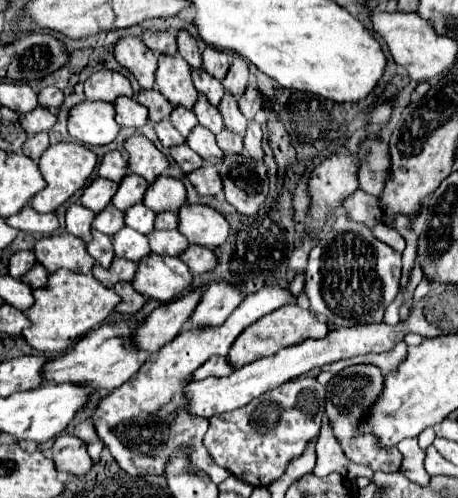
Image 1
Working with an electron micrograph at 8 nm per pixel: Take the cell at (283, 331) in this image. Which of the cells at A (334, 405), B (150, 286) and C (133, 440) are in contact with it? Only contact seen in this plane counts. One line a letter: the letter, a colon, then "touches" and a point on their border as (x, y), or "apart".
A: apart
B: apart
C: touches (252, 323)

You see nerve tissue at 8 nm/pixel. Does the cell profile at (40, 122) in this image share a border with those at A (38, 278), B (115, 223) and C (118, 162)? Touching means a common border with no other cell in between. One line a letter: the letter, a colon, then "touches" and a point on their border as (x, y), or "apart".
A: apart
B: apart
C: apart

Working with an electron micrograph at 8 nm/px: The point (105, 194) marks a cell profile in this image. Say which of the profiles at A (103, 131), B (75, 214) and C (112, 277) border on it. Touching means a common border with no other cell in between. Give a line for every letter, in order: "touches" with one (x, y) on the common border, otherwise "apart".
A: apart
B: touches (87, 208)
C: apart

